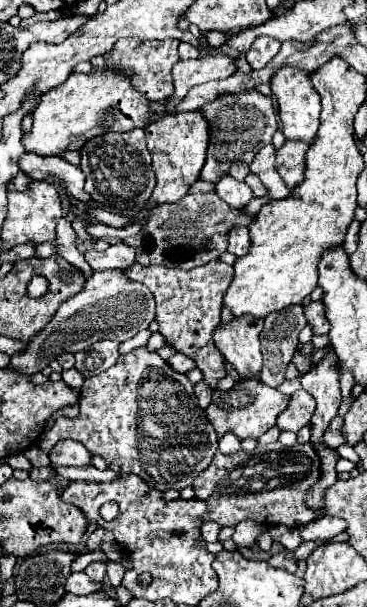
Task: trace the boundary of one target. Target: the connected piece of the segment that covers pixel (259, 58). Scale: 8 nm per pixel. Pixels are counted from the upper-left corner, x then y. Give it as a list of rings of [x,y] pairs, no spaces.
[[[259,36],[247,52],[247,62],[251,64],[253,70],[261,70],[263,66],[267,66],[269,60],[273,60],[277,56],[279,46],[281,46],[279,40],[269,38],[269,36]]]

